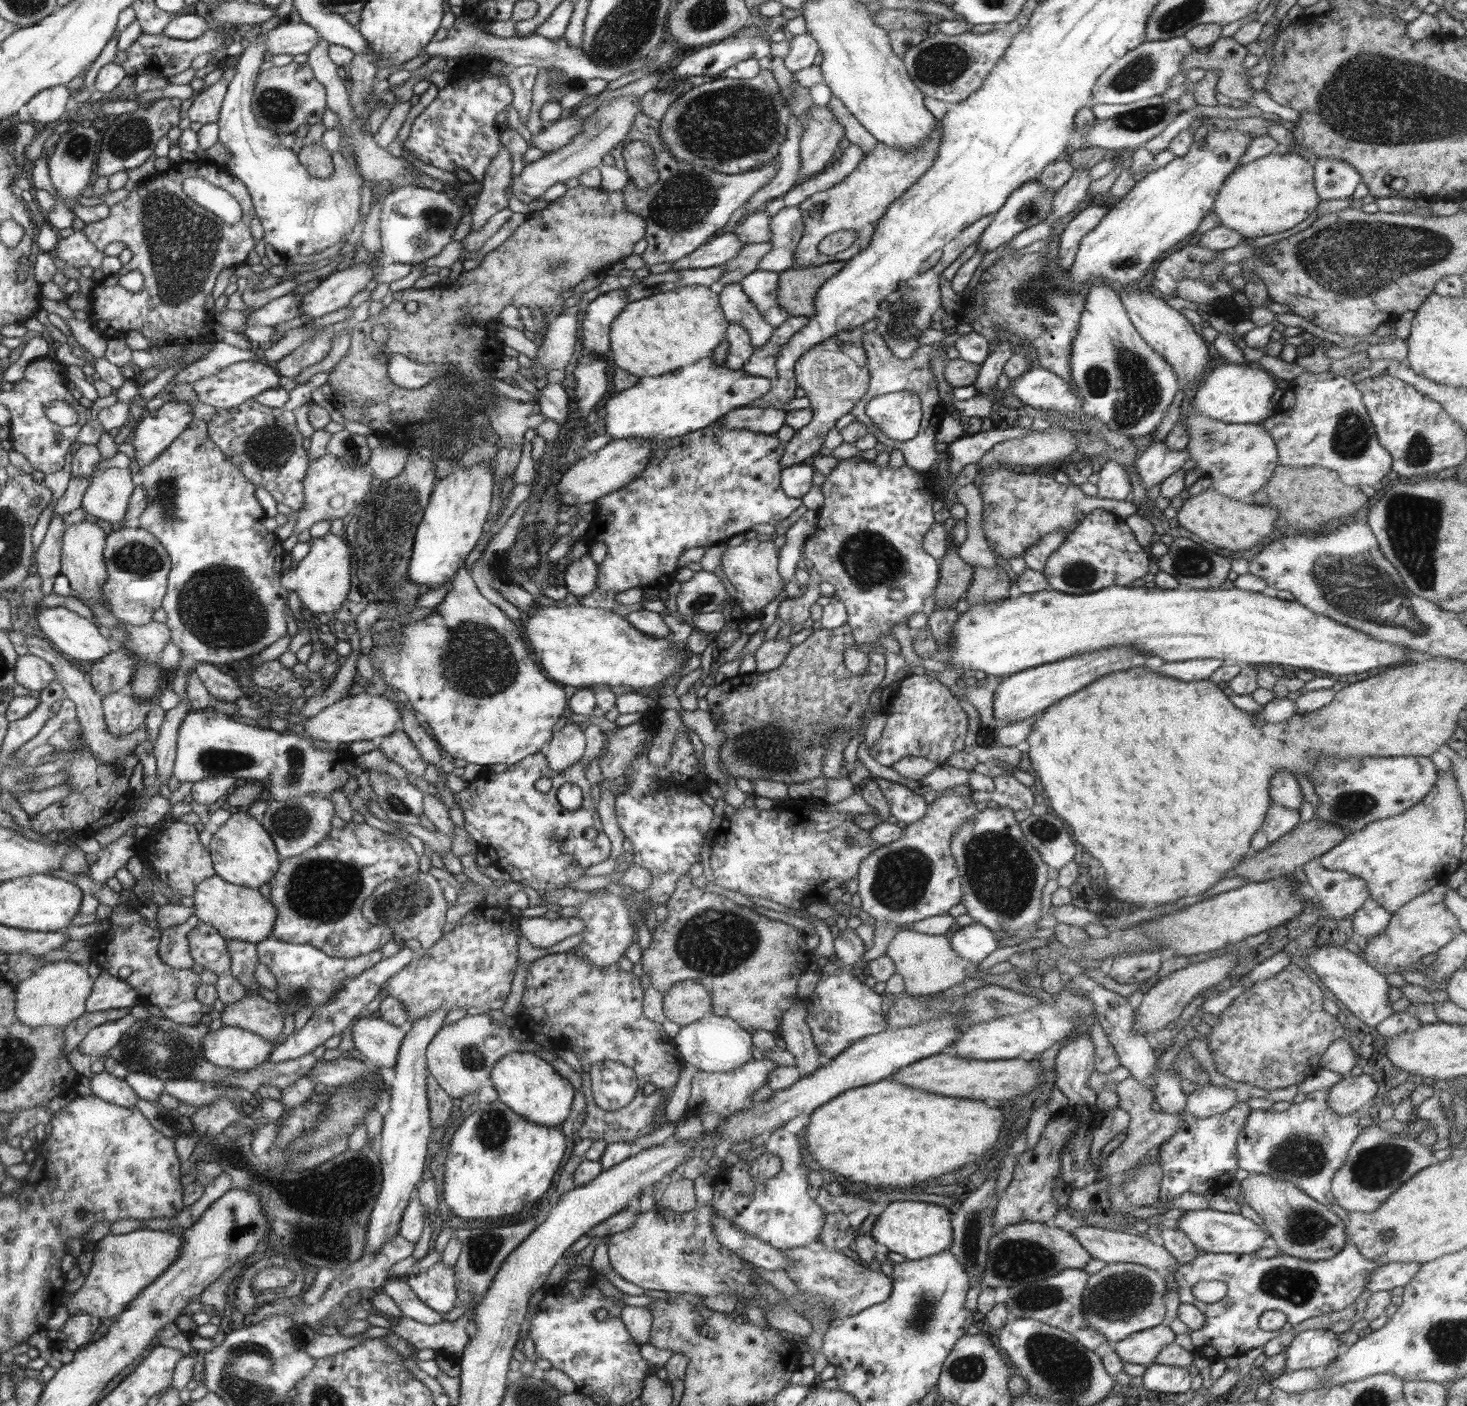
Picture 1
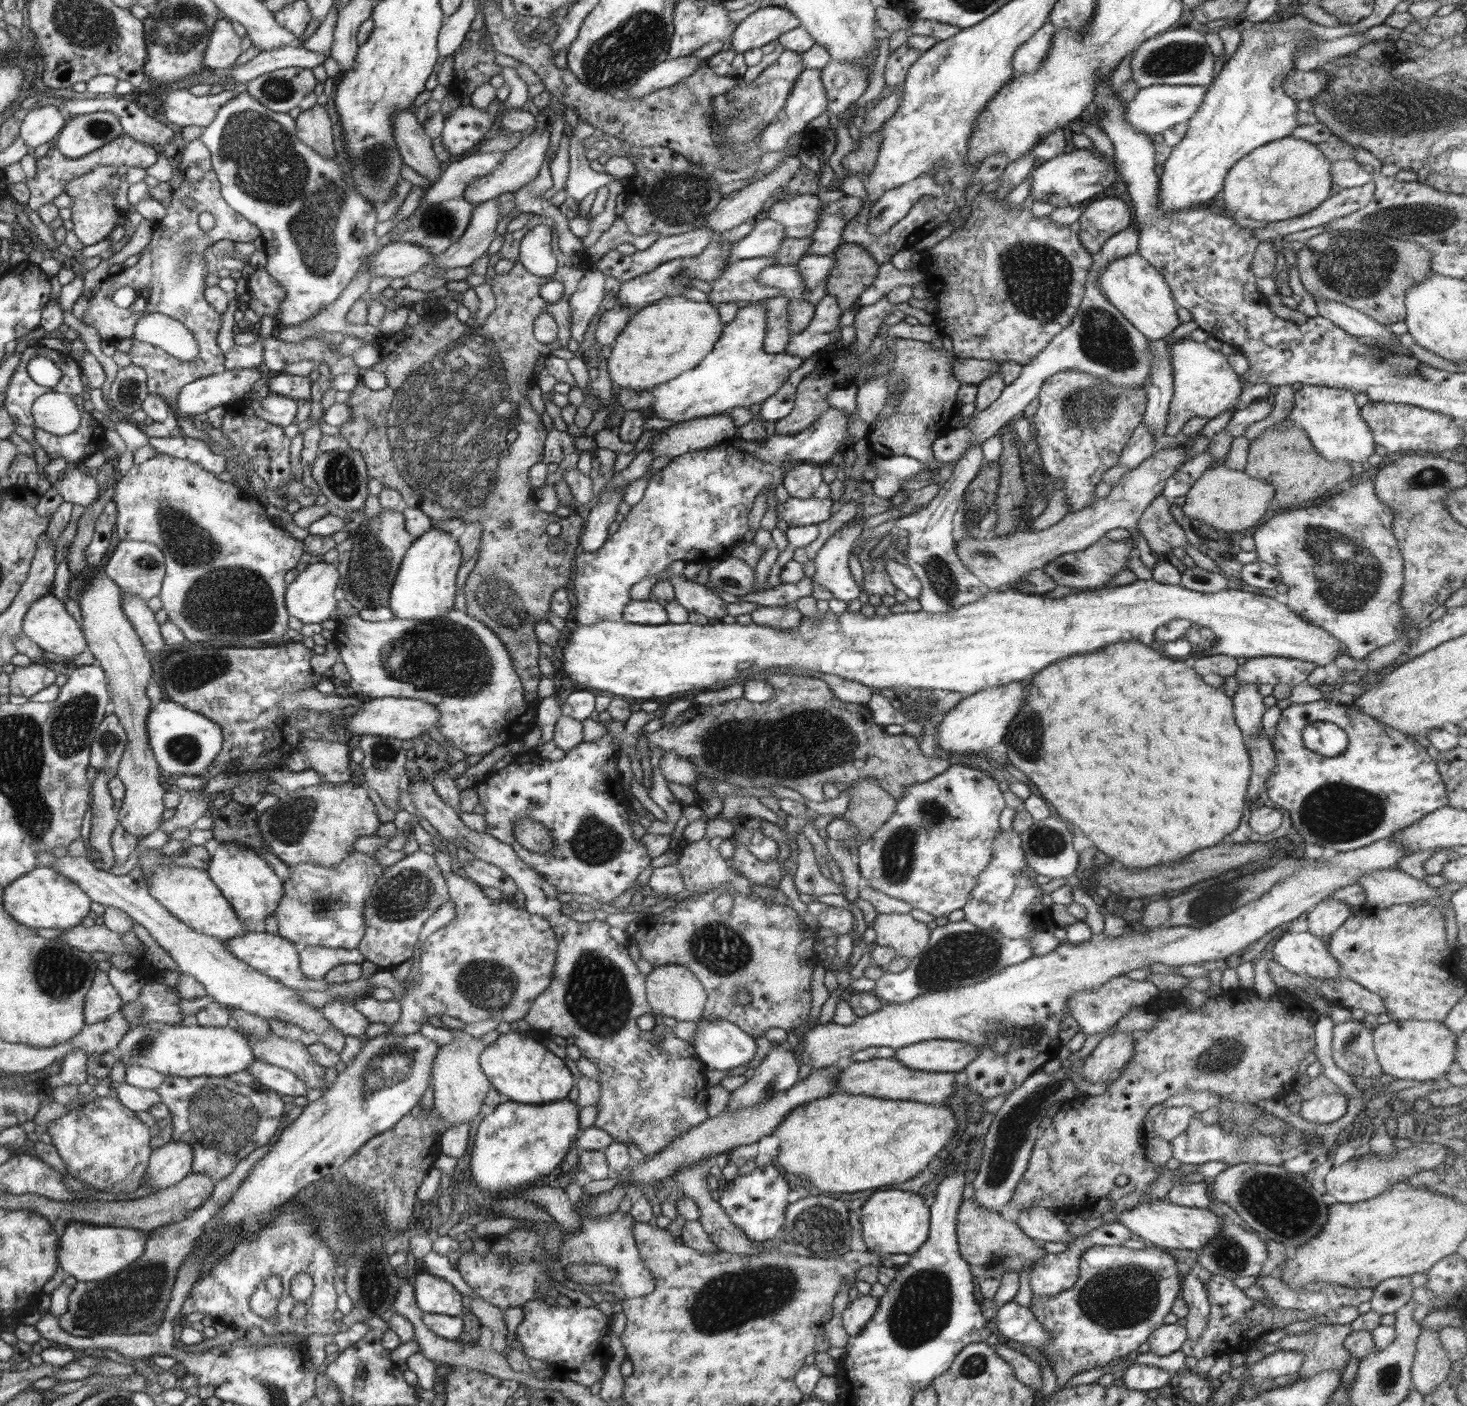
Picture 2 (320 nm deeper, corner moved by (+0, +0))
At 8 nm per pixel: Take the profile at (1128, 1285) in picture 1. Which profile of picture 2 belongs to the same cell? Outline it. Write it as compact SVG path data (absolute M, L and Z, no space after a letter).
M1099 1244L1083 1251L1079 1269L1079 1277L1072 1288L1055 1297L1034 1295L1030 1302L1036 1320L1051 1336L1047 1346L1039 1350L1052 1362L1059 1387L1068 1384L1068 1380L1080 1372L1128 1358L1131 1352L1147 1342L1153 1330L1164 1324L1164 1317L1171 1312L1174 1301L1181 1294L1182 1276L1178 1273L1176 1260L1160 1247L1133 1250L1123 1245Z

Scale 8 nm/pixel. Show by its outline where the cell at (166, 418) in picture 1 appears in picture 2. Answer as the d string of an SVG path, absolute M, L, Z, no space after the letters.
M226 369L224 372L210 375L186 385L179 393L177 404L172 406L176 417L205 417L205 412L216 406L227 406L235 398L240 398L262 378L257 369Z

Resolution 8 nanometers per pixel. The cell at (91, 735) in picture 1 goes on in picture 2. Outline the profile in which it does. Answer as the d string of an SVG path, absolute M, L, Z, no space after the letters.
M103 770L97 771L97 777L92 780L93 805L92 805L92 827L90 831L89 844L91 850L100 854L100 858L92 860L95 867L100 870L109 871L116 865L114 851L110 845L110 836L114 828L118 826L118 810L113 807L112 790L108 788L108 776Z

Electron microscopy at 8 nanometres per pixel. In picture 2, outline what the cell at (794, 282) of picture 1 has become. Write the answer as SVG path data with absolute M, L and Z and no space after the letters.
M844 243L833 252L837 258L837 263L834 265L834 269L830 271L827 282L827 294L835 296L837 303L841 306L841 309L846 309L853 306L854 302L860 298L860 295L864 292L864 289L868 288L878 275L879 262L868 252L863 246L854 243Z

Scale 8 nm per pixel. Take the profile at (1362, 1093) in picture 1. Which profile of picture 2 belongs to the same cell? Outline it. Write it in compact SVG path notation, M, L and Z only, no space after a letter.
M1338 1094L1321 1095L1302 1102L1299 1114L1306 1122L1314 1122L1314 1124L1336 1122L1346 1114L1348 1099Z

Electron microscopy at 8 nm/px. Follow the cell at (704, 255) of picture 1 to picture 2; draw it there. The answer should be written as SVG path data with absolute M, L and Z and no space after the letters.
M760 216L752 221L754 229L744 238L735 242L728 260L736 262L746 258L760 258L775 256L786 239L785 226L780 221L768 216Z

